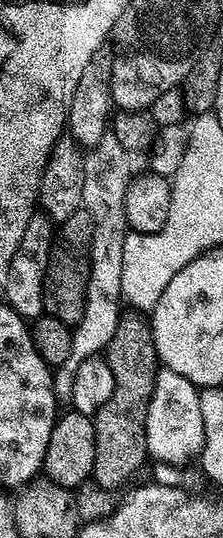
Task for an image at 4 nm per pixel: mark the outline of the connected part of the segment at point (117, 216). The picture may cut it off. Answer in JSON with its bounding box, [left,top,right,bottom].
[53,132,132,400]

